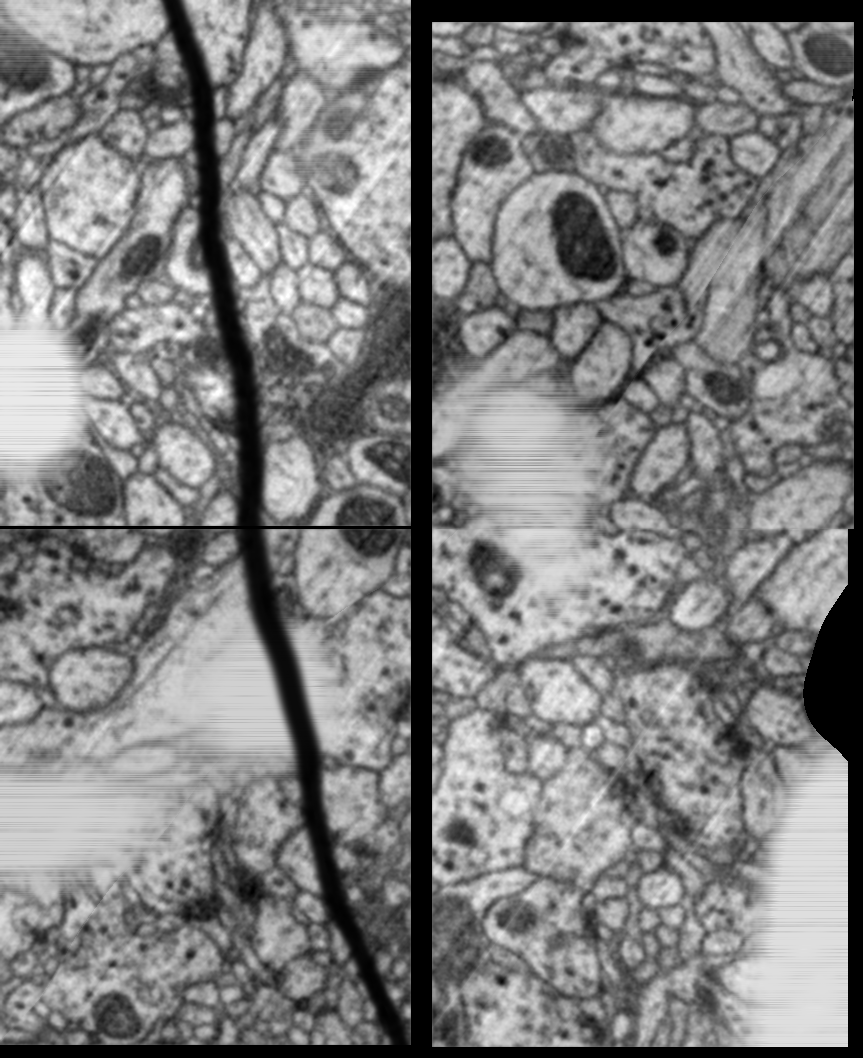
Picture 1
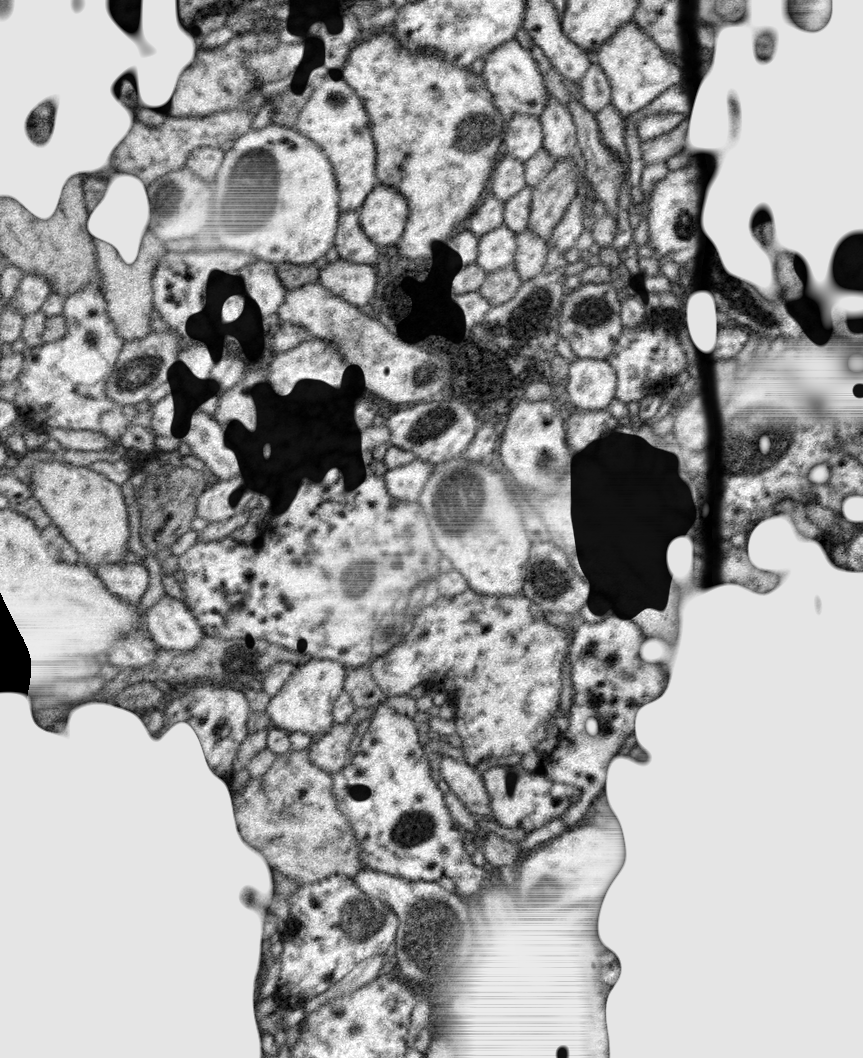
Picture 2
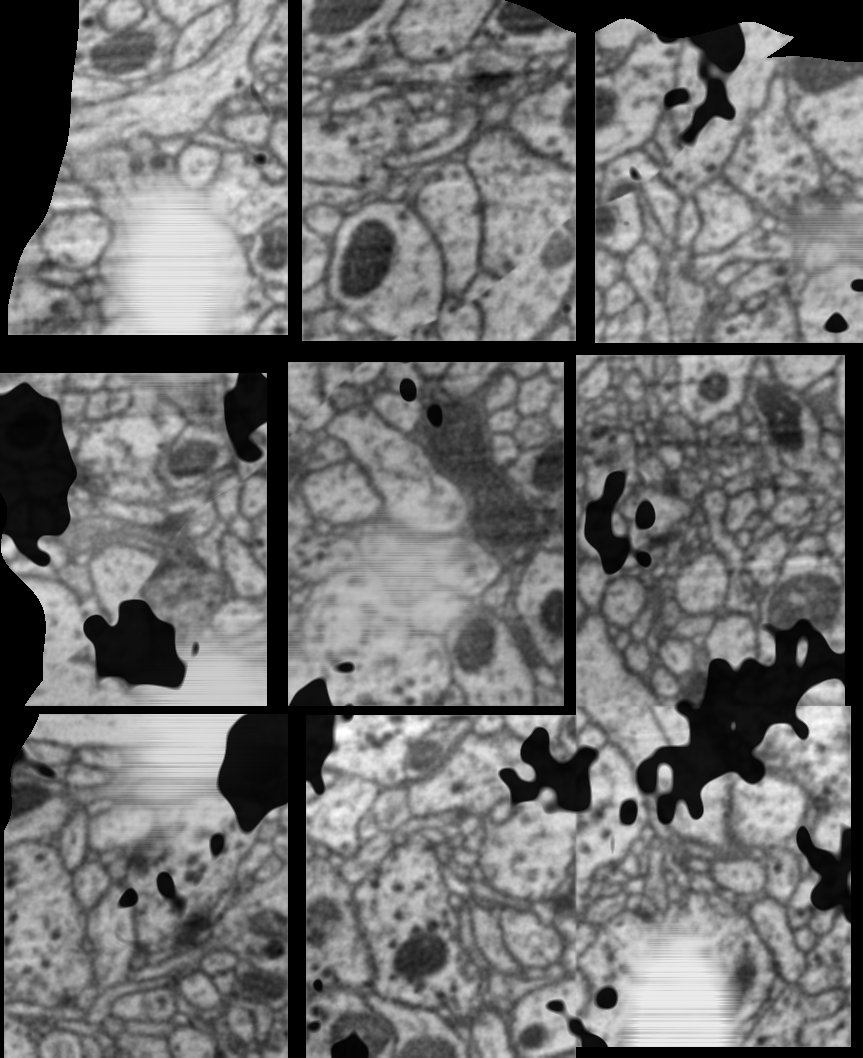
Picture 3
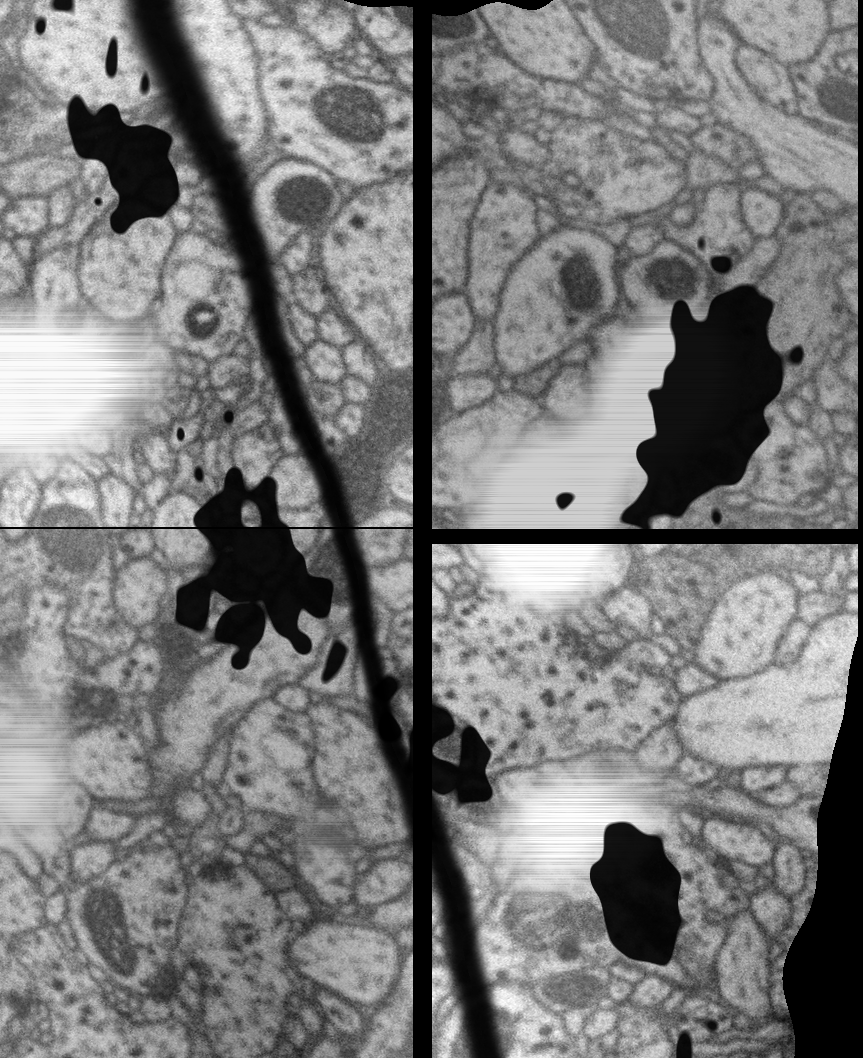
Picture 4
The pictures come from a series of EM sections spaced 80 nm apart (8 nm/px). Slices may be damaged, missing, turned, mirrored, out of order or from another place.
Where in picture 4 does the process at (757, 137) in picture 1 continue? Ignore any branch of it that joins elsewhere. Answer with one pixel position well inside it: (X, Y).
(763, 212)

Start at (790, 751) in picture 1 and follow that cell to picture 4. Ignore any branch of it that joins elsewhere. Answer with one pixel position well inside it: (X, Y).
(771, 909)

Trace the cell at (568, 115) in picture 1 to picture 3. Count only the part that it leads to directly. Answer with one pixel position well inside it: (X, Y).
(418, 135)

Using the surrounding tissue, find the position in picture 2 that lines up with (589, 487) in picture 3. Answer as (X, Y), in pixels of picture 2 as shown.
(574, 343)

